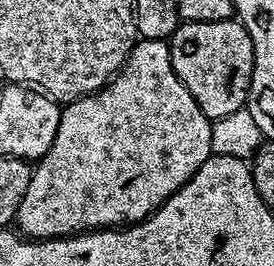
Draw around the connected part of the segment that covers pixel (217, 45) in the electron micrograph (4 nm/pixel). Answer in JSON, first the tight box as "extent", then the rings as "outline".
{"extent":[167,18,253,121],"outline":[[[236,18],[194,23],[183,21],[167,42],[171,65],[179,81],[187,85],[191,97],[195,97],[199,109],[203,109],[208,119],[216,121],[245,107],[251,85],[253,50],[251,37],[240,21]]]}

